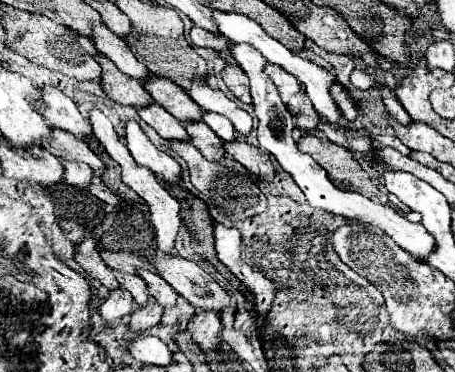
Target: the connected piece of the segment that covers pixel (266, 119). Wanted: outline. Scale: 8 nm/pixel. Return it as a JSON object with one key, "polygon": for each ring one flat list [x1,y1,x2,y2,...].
{"polygon":[[233,44,231,48,231,54,235,56,237,64,245,70,245,74,249,76,251,80,251,98,253,98,253,108,255,108,255,114,259,118,259,130,257,130,257,138,259,138,259,144,261,148,265,148,267,152,271,152,277,162,281,164,281,168,285,172,289,172,293,176,293,180,297,182,297,186,303,190,303,194,307,196,307,202,313,206,313,208,323,208,327,212,333,212,333,214,339,214,343,218,355,218,363,224,373,224,373,226,379,226,385,234,389,234,401,248,405,248,407,252,411,252,413,256,421,258,421,256,429,256,433,252,433,246,435,244,435,238,433,234,429,234,425,230,425,226,421,224,411,224,403,212,395,210,393,206,387,206,387,204,379,204,379,202,373,202,369,198,365,198,363,194,357,194,357,192,349,192,349,190,341,190,337,188,329,174,325,174,325,170,313,160,309,158,309,154,303,154,301,150,297,150,297,142,293,140,293,128,295,128,295,122,293,122,293,116,289,114,289,110,285,108,285,104,281,102,279,98,279,92,277,88,273,86,273,82,269,82,269,76,263,72,267,60,261,56,259,50,253,50,253,46,249,44]]}

